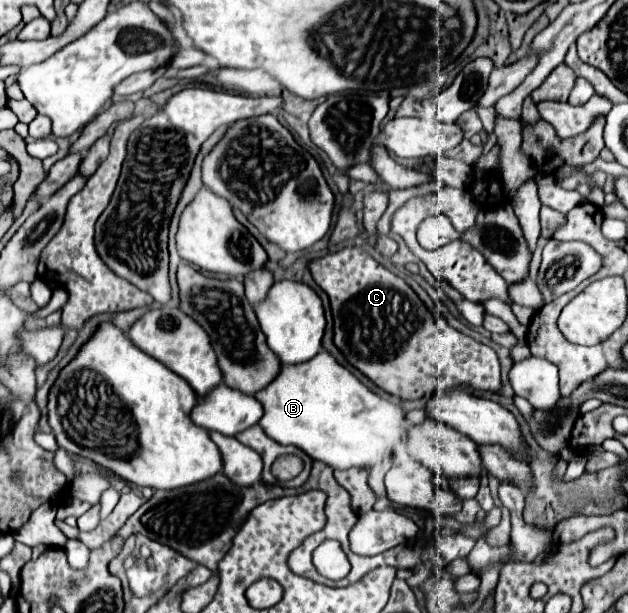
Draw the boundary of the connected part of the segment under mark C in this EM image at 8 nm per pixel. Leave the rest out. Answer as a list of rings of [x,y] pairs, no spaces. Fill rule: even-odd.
[[[342,248],[334,254],[316,258],[308,268],[316,284],[330,298],[334,316],[334,344],[354,368],[358,368],[384,392],[398,396],[400,400],[416,400],[434,394],[438,386],[440,390],[450,390],[460,384],[470,384],[476,390],[492,392],[500,388],[500,362],[496,352],[450,326],[446,328],[446,334],[442,334],[436,328],[432,312],[418,300],[414,290],[400,276],[394,276],[390,270],[378,264],[364,248]]]

